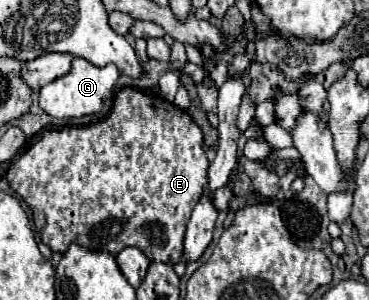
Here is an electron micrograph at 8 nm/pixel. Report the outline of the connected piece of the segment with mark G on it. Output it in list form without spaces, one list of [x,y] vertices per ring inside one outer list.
[[[76,57],[72,61],[70,73],[64,77],[58,77],[56,81],[44,85],[40,89],[40,107],[56,119],[72,119],[72,117],[84,117],[90,113],[98,113],[108,97],[112,97],[112,89],[116,85],[116,79],[120,77],[120,71],[116,65],[96,67],[88,63],[82,57]]]

